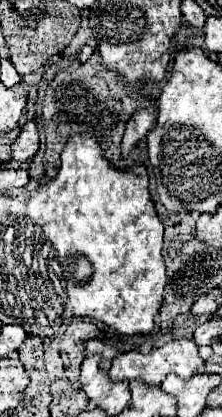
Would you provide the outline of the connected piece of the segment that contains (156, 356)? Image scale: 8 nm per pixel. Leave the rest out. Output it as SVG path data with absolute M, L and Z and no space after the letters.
M174 340L174 342L168 342L148 354L140 354L136 350L132 352L124 352L120 356L116 356L112 360L112 366L110 366L110 380L112 382L132 382L132 380L142 380L144 384L150 384L150 386L158 386L166 374L176 374L180 378L190 378L194 374L200 374L204 372L204 360L200 358L198 354L198 346L192 342L192 340Z

